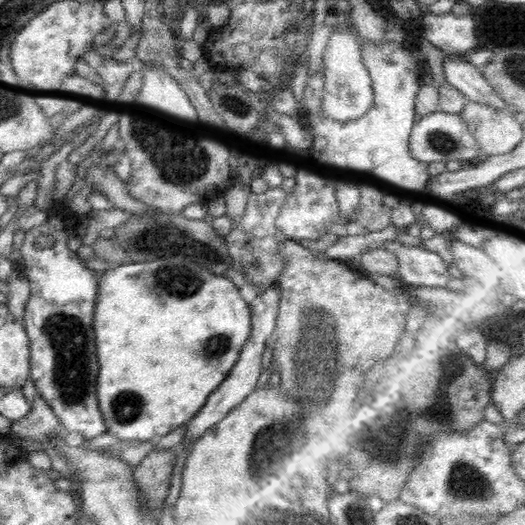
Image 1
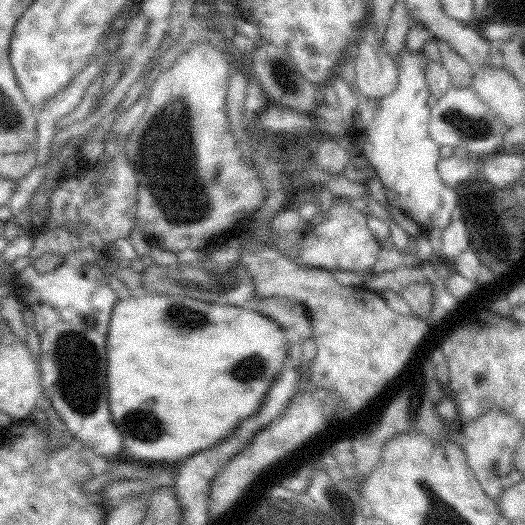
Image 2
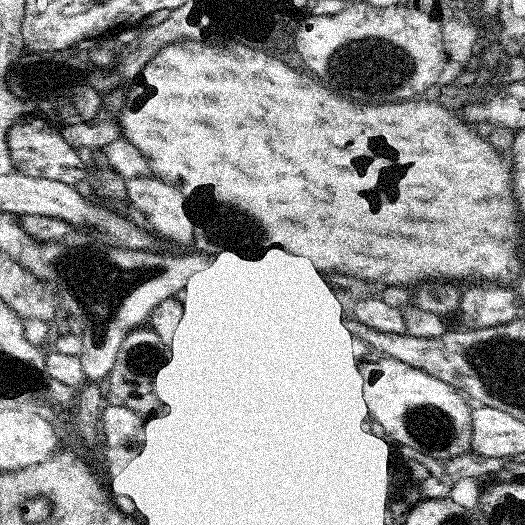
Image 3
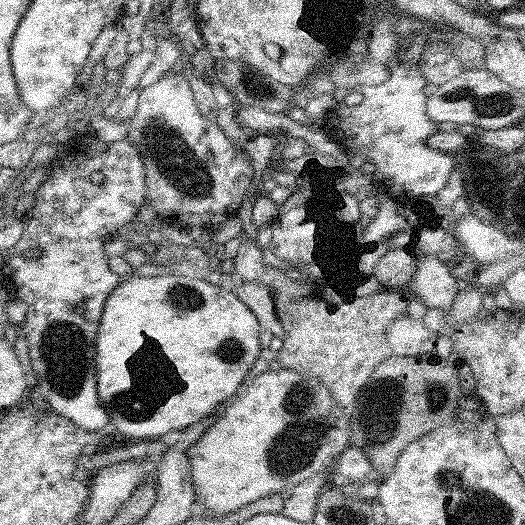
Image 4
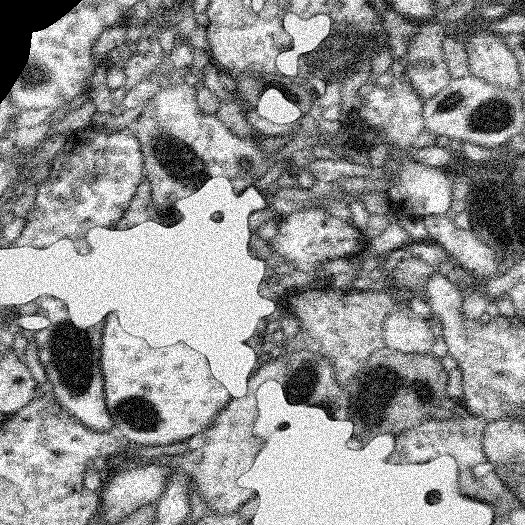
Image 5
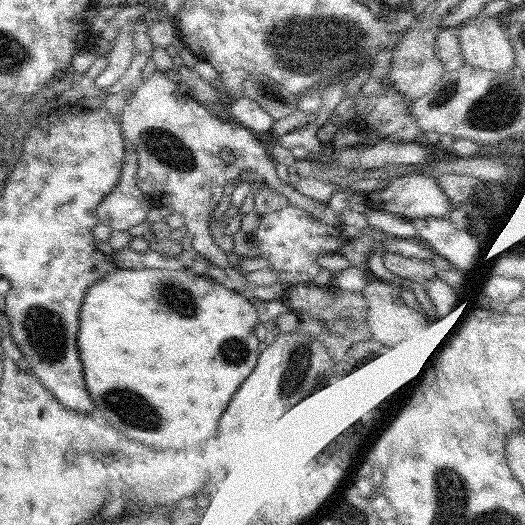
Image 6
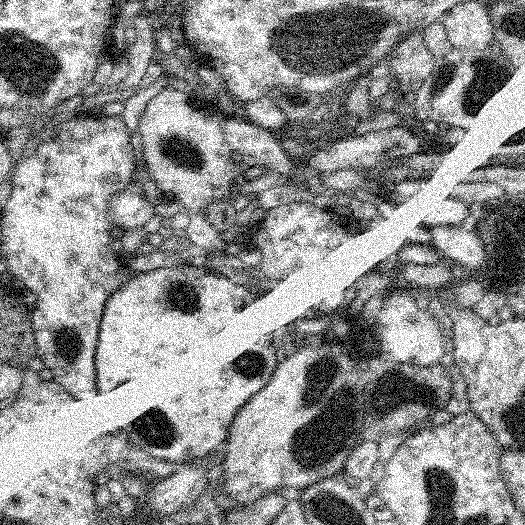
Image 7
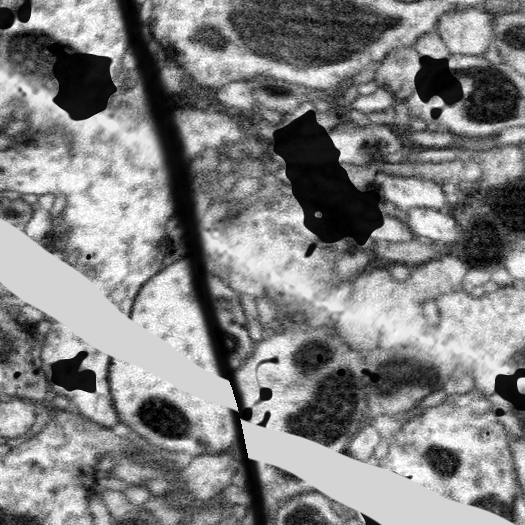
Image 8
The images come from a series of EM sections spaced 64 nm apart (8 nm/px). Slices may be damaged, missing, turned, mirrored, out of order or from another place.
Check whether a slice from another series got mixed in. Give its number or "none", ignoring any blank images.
3

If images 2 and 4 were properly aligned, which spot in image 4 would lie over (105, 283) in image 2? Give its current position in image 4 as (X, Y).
(101, 267)

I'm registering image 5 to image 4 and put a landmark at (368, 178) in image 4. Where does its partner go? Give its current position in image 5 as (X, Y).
(378, 192)

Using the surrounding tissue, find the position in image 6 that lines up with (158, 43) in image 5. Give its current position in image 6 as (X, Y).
(132, 23)

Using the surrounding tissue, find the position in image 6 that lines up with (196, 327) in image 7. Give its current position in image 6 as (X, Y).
(198, 336)

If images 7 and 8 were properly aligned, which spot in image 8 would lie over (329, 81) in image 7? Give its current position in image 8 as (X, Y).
(307, 70)

